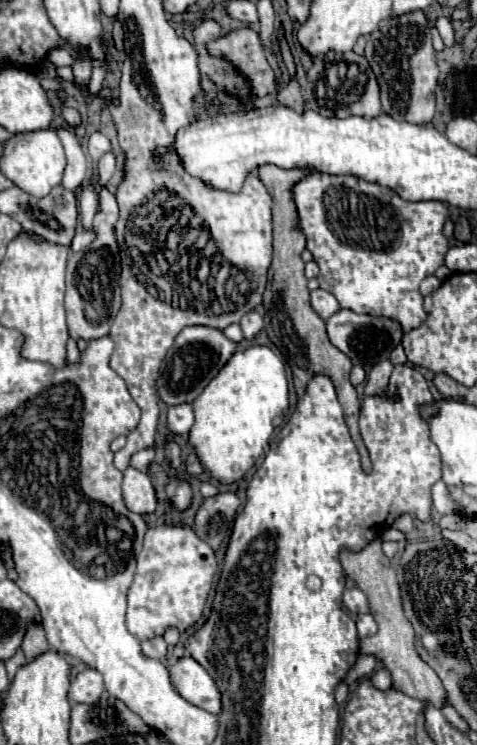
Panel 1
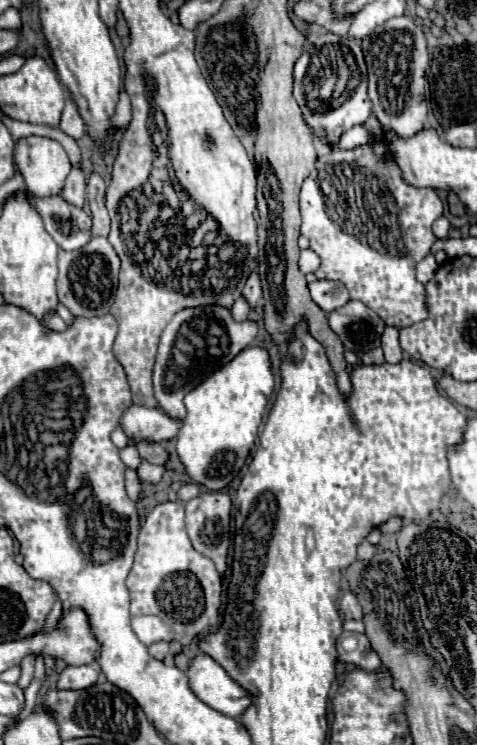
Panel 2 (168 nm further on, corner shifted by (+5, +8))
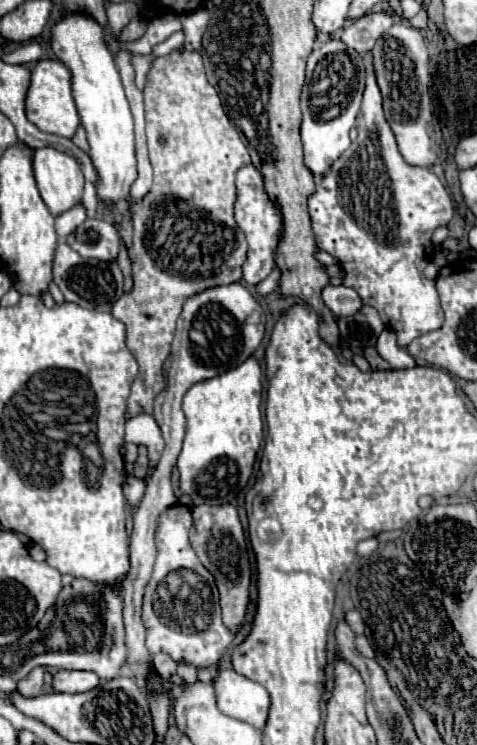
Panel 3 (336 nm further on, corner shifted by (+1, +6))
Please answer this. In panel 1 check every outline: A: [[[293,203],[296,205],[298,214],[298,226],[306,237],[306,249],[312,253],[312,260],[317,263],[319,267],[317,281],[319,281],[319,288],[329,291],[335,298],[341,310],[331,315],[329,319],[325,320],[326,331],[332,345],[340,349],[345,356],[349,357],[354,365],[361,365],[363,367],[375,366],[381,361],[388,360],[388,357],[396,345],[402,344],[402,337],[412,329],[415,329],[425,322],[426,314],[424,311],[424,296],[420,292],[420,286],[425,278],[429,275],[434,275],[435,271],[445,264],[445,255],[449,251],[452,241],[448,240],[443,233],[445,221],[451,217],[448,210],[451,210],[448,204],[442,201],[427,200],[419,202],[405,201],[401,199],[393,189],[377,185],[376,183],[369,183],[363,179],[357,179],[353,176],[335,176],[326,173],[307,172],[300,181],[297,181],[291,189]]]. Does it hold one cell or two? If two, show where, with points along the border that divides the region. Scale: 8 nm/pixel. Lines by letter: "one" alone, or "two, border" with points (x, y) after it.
A: two, border (342, 308), (350, 308), (356, 312), (373, 316), (393, 318), (398, 322), (404, 333)

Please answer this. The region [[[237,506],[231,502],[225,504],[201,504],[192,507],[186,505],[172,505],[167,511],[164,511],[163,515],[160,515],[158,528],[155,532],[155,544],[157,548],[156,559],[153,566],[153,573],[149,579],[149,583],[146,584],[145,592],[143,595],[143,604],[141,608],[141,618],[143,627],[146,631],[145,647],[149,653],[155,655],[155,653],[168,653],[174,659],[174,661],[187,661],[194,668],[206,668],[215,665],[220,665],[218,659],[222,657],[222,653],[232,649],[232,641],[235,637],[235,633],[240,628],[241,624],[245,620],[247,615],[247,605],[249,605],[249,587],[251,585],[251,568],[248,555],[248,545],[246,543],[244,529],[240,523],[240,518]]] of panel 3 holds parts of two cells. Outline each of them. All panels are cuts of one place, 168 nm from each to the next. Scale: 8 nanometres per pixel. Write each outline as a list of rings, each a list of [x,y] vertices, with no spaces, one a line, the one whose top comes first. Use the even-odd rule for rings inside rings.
[[[231,502],[217,505],[201,504],[191,507],[191,515],[193,528],[189,532],[190,543],[200,563],[214,576],[219,592],[222,621],[235,634],[247,615],[251,585],[249,546],[238,517],[237,506]]]
[[[172,505],[163,515],[160,515],[158,528],[155,532],[157,548],[153,573],[146,584],[141,608],[141,618],[146,631],[145,647],[149,653],[168,653],[174,661],[187,661],[194,668],[206,668],[220,665],[218,659],[222,653],[232,649],[235,634],[224,625],[221,618],[219,592],[212,573],[200,563],[196,551],[189,540],[189,532],[193,528],[191,507],[186,505]]]

